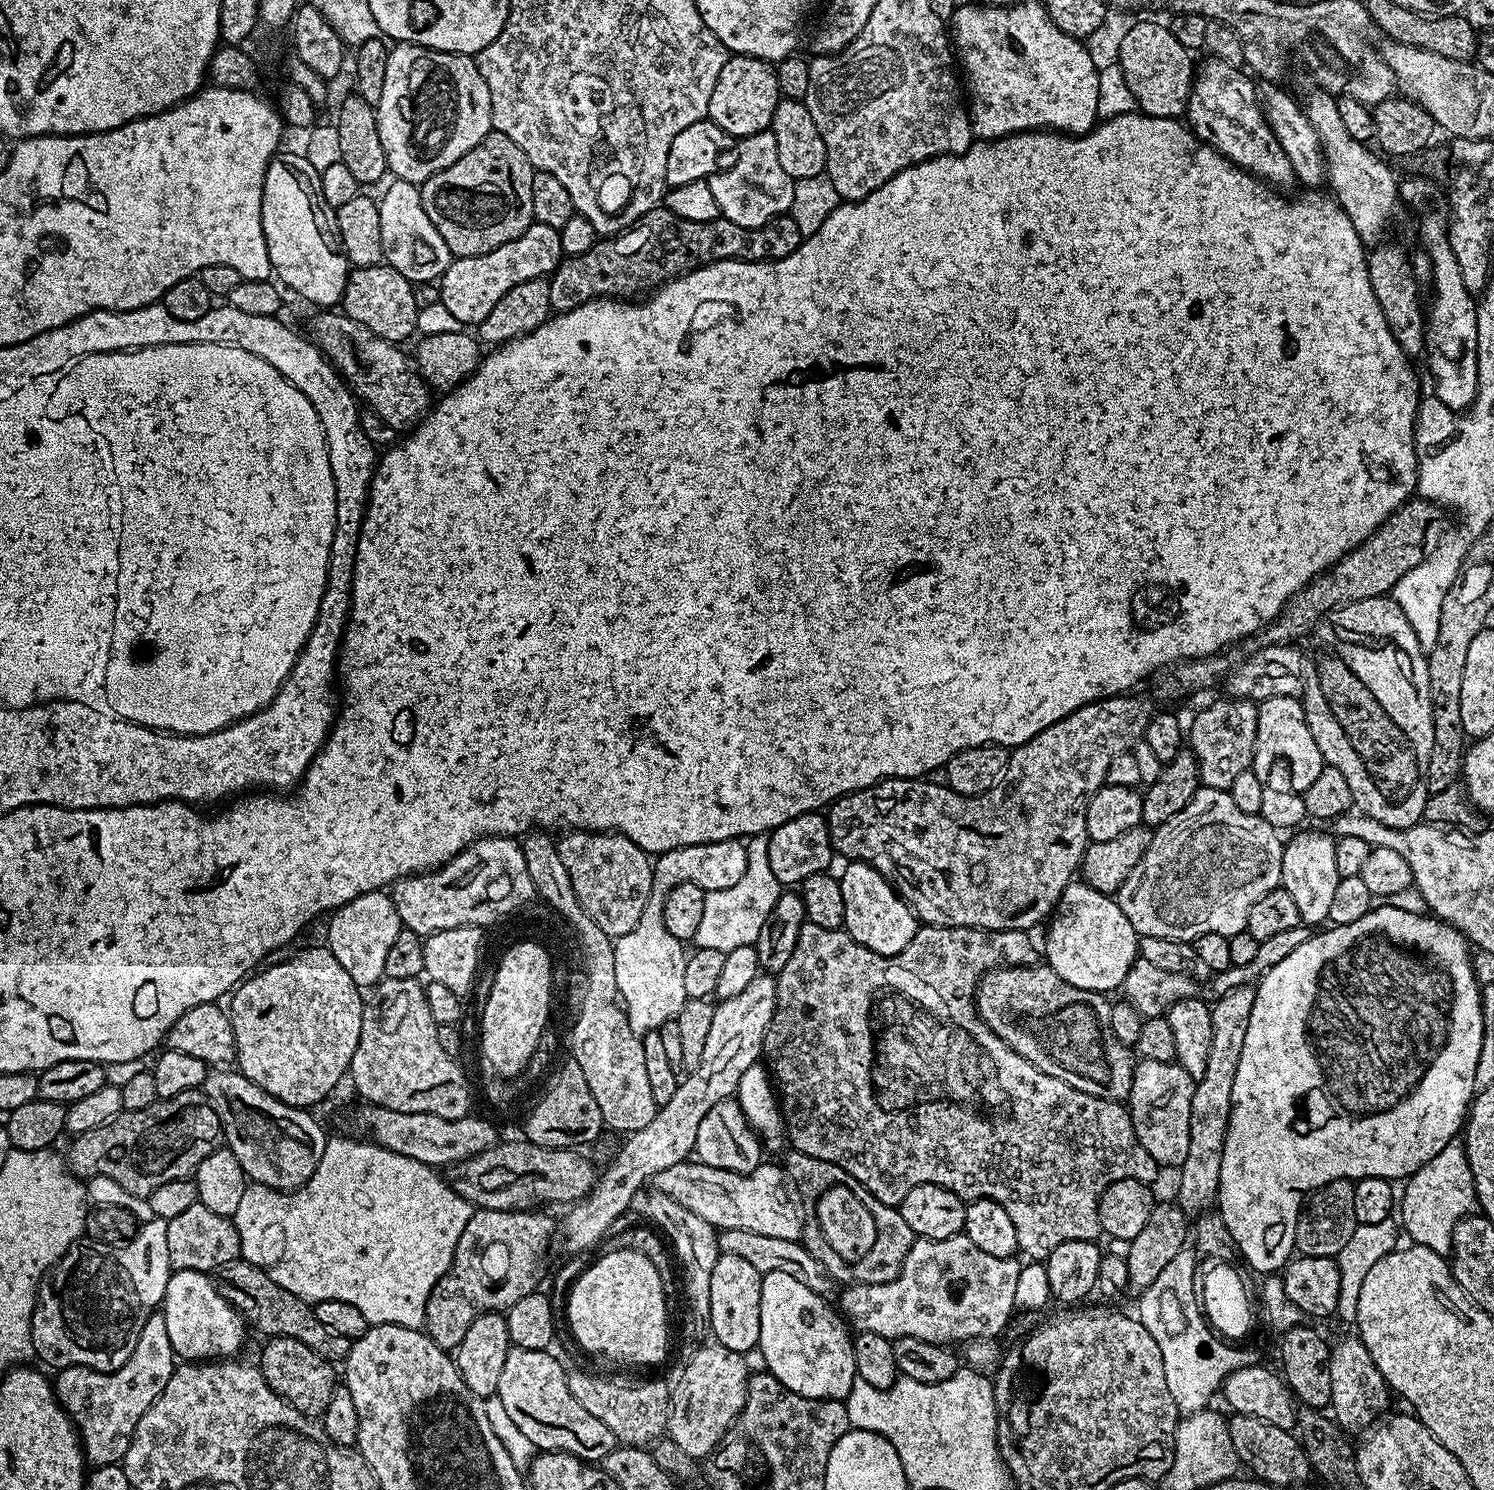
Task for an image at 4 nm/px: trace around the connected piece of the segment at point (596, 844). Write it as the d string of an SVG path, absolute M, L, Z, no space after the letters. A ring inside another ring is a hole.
M568 830L564 837L556 840L558 854L570 874L570 882L574 882L574 894L578 894L578 902L613 938L622 934L630 934L634 926L638 926L638 918L642 918L642 910L646 910L646 902L652 893L653 861L649 853L644 852L639 843L631 835L622 832L591 832L585 830Z

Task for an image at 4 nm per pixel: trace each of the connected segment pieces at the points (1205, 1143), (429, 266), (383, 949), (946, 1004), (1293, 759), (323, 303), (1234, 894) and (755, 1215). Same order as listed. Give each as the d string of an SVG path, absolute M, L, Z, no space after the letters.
M1243 984L1241 988L1230 990L1230 994L1219 997L1211 1005L1214 1038L1210 1038L1210 1058L1206 1058L1206 1074L1196 1081L1194 1102L1190 1102L1190 1154L1186 1154L1186 1162L1180 1165L1180 1189L1175 1199L1183 1212L1195 1218L1211 1209L1220 1195L1220 1175L1222 1174L1222 1154L1228 1133L1228 1123L1232 1113L1232 1091L1234 1090L1234 1074L1238 1074L1238 1058L1242 1058L1242 1042L1246 1042L1246 1026L1250 1026L1250 1010L1254 1010L1256 990L1252 984Z
M393 179L389 182L391 183L382 198L379 197L378 200L385 263L398 270L413 284L432 279L435 281L451 264L451 252L422 209L419 187L405 180Z
M384 890L362 894L336 909L329 920L332 921L328 924L326 947L338 958L346 974L354 978L356 985L368 990L385 979L386 958L402 927L391 895Z
M806 922L802 930L798 930L798 943L794 945L794 954L790 954L790 962L786 962L776 976L776 1009L764 1035L762 1060L774 1077L786 1136L792 1139L791 1147L795 1151L836 1164L862 1182L862 1186L870 1190L878 1202L889 1206L900 1205L908 1191L919 1184L937 1184L965 1202L998 1202L1002 1210L1010 1214L1010 1222L1014 1222L1019 1251L1025 1252L1033 1261L1044 1262L1056 1247L1062 1246L1062 1242L1096 1240L1101 1235L1100 1196L1106 1186L1126 1178L1151 1185L1158 1173L1158 1166L1154 1158L1142 1150L1134 1134L1132 1116L1123 1103L1091 1096L1050 1074L1042 1074L1038 1066L1026 1062L1022 1054L1006 1046L998 1034L991 1032L977 1012L974 997L985 972L994 968L1020 968L1024 964L1037 963L1038 944L1028 936L1031 935L1027 931L1015 928L1007 928L1004 932L987 932L985 928L920 926L906 950L896 956L883 956L854 942L849 932L838 928L822 930L822 926Z
M1294 696L1270 698L1259 705L1259 710L1256 755L1252 758L1252 768L1260 780L1267 781L1272 763L1275 760L1285 760L1288 763L1287 787L1303 794L1306 786L1311 786L1326 766L1324 755L1318 750L1318 742L1314 742L1314 734L1310 734L1310 726L1304 717L1303 703Z
M283 152L273 156L268 164L262 186L262 230L266 234L266 250L270 254L275 279L285 289L288 287L302 299L309 300L312 304L320 304L316 306L328 310L344 299L350 265L344 248L340 245L340 236L336 233L333 213L322 198L320 172L311 166L304 154L295 156L292 152Z
M1202 786L1190 798L1186 810L1178 810L1170 822L1153 831L1150 850L1130 870L1114 899L1139 937L1195 942L1202 934L1233 936L1247 929L1254 902L1281 887L1285 841L1280 836L1278 829L1261 816L1242 814L1225 789Z
M685 1162L670 1166L670 1170L662 1170L662 1174L654 1177L654 1188L674 1198L674 1202L686 1206L686 1210L698 1214L702 1222L710 1222L717 1230L754 1230L754 1234L767 1234L770 1238L800 1240L802 1212L786 1183L785 1169L776 1164L762 1162L754 1170L743 1173Z

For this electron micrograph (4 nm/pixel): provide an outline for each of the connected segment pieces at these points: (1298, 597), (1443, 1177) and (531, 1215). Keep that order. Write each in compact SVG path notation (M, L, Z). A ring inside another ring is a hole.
M1413 498L1406 501L1394 515L1376 531L1365 544L1359 544L1345 552L1344 557L1323 576L1316 576L1305 588L1298 590L1288 599L1280 615L1264 629L1264 644L1287 644L1296 642L1299 636L1307 637L1315 628L1316 622L1327 616L1334 608L1340 608L1362 598L1387 596L1392 588L1406 574L1424 560L1428 527L1432 524L1433 501Z
M1453 1142L1447 1144L1442 1150L1438 1150L1438 1154L1434 1154L1434 1158L1430 1158L1430 1162L1426 1162L1415 1174L1407 1177L1404 1186L1404 1197L1401 1200L1399 1197L1398 1200L1398 1220L1403 1231L1405 1233L1408 1231L1409 1237L1407 1239L1413 1244L1421 1244L1430 1250L1434 1250L1440 1256L1447 1257L1452 1251L1454 1226L1459 1220L1469 1215L1478 1204L1476 1187L1472 1181L1463 1143Z
M481 1208L473 1211L470 1222L466 1222L466 1230L462 1230L462 1238L458 1238L458 1246L454 1250L452 1266L447 1276L443 1276L434 1286L430 1298L426 1302L423 1331L437 1346L445 1350L454 1350L466 1338L466 1330L470 1330L470 1322L487 1312L507 1313L518 1298L526 1298L526 1294L537 1291L536 1279L544 1268L544 1259L548 1256L548 1243L552 1235L557 1235L558 1224L547 1216L544 1210L490 1210Z

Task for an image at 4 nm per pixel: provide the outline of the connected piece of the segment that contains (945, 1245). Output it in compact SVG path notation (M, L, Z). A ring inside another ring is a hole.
M963 1234L959 1236L951 1236L950 1238L942 1238L941 1240L926 1240L923 1238L913 1239L910 1250L906 1254L906 1258L900 1267L900 1273L890 1282L882 1282L881 1284L858 1284L849 1283L848 1288L840 1296L839 1311L842 1313L845 1321L857 1333L869 1332L870 1334L882 1334L887 1340L895 1341L903 1336L906 1338L924 1339L928 1343L960 1346L969 1340L990 1340L999 1337L999 1332L1008 1324L1012 1312L1016 1308L1016 1291L1018 1290L1018 1274L1020 1273L1022 1264L1016 1256L1010 1258L994 1258L994 1254L985 1254L982 1250L978 1250L978 1246L974 1246L974 1242L970 1242L970 1238Z

